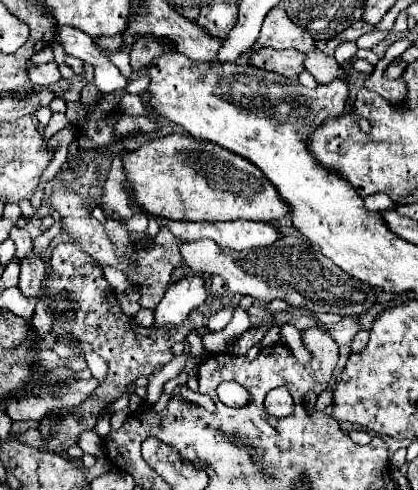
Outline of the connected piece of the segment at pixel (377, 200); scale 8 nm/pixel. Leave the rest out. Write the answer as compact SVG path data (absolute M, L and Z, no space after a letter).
M374 194L374 196L364 198L364 206L366 206L366 210L370 210L370 212L382 212L382 210L394 208L396 204L394 204L386 194Z

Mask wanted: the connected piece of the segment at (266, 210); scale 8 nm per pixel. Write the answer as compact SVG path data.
M172 132L154 138L124 156L126 180L136 188L136 204L152 216L170 220L262 220L272 222L290 214L276 188L250 160L230 154L214 142Z

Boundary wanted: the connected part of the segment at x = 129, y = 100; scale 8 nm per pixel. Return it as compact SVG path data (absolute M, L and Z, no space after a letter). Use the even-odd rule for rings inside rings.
M125 94L121 99L119 110L121 113L130 114L130 116L147 115L145 105L136 94Z

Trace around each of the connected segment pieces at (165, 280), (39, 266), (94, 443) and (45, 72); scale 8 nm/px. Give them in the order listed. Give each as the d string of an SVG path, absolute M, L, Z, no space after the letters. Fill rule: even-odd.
M160 228L160 234L154 238L154 244L140 246L134 250L134 258L138 266L134 272L128 274L134 286L138 286L142 298L140 304L144 308L156 308L162 300L166 286L170 284L170 272L182 262L178 254L178 246L182 244L168 228Z
M32 252L30 256L22 260L22 274L20 274L20 284L18 284L22 294L28 298L38 298L42 276L44 276L44 260L42 256Z
M90 430L90 432L82 432L82 436L78 436L78 446L86 452L86 454L94 454L98 458L104 456L104 448L102 448L102 440L100 436Z
M56 62L36 64L36 66L30 66L28 76L30 76L32 84L46 88L46 86L52 86L52 84L56 84L60 80L60 70L58 70Z

